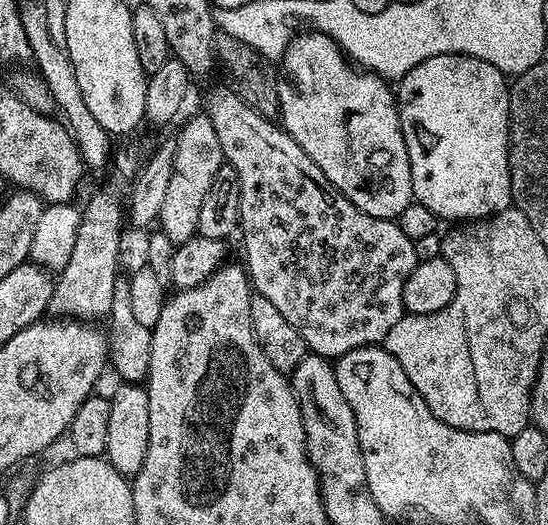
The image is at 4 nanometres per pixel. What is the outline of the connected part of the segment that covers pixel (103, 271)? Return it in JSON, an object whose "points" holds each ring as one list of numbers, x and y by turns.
{"points":[[101,189,81,209,79,235,67,267,56,274,49,313,57,319,76,319,96,322,96,317,108,318,111,299,119,280,117,263,121,259,121,221,123,225,123,197]]}

